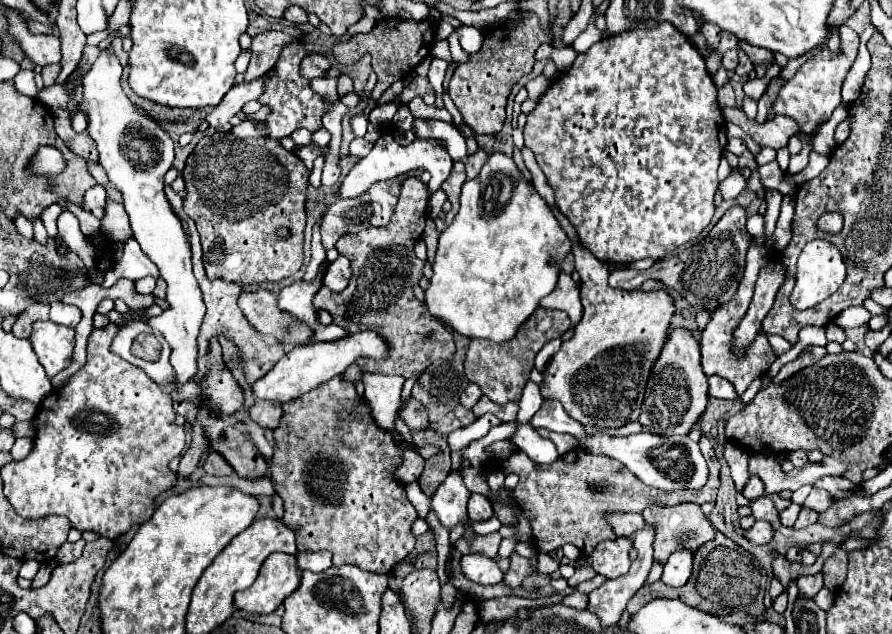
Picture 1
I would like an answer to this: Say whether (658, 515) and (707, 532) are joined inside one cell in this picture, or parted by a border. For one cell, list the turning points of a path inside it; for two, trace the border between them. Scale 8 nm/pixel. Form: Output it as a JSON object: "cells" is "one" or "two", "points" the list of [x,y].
{"cells":"one","points":[[682,528]]}

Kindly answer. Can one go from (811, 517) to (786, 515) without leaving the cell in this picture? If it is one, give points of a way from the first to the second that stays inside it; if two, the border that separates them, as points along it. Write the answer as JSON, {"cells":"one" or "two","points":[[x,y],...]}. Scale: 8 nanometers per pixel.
{"cells":"two","points":[[793,527],[798,518],[802,506]]}

